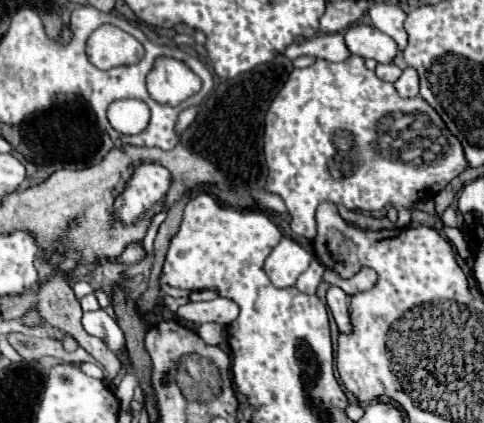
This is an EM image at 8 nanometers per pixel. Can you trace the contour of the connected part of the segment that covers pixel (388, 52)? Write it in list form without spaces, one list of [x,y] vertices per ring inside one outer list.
[[[362,23],[350,27],[344,33],[344,39],[354,55],[360,55],[364,59],[374,59],[376,63],[392,63],[400,53],[398,43],[390,35]]]

